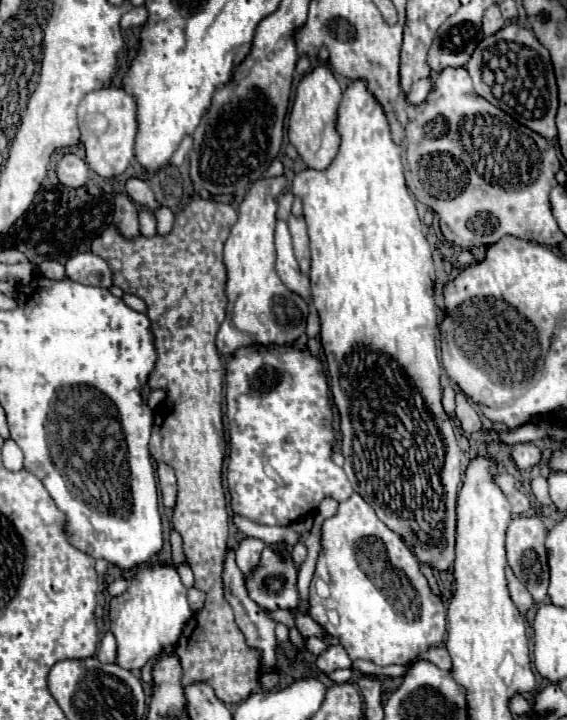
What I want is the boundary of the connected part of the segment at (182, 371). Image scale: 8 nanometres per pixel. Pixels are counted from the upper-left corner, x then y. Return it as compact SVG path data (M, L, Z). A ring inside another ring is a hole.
M193 196L187 208L175 218L175 226L167 236L145 238L139 236L135 240L125 240L115 226L109 226L101 236L93 240L91 250L105 258L113 270L113 282L127 294L135 294L145 300L147 316L153 326L155 346L159 352L157 366L149 376L149 388L165 388L165 402L155 408L155 424L149 442L149 452L153 460L167 462L175 468L179 494L177 506L173 510L173 528L183 538L185 558L195 574L195 588L207 594L205 606L193 614L193 618L185 624L183 634L175 646L175 658L183 670L183 686L191 682L207 682L217 698L225 704L235 704L257 688L259 684L259 656L245 644L243 634L239 632L233 616L233 608L225 600L223 588L223 562L227 552L227 536L229 536L229 516L227 502L221 484L221 468L225 458L225 432L223 432L223 376L221 376L221 358L215 348L215 334L225 320L227 312L227 270L223 264L223 244L229 236L231 226L237 222L237 210L231 204L209 202Z

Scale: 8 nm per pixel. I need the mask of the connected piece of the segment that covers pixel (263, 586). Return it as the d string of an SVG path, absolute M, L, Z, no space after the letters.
M267 546L257 570L245 580L249 596L265 610L297 610L301 600L297 592L299 568L289 552Z

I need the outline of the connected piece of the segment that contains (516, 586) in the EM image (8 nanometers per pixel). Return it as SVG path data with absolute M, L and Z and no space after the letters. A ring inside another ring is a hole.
M507 566L505 568L505 576L507 576L507 584L509 584L509 594L511 594L511 600L513 600L513 604L517 606L517 610L521 612L521 614L525 614L535 602L533 602L533 598L529 596L529 592L527 592L527 588L513 576L513 570Z

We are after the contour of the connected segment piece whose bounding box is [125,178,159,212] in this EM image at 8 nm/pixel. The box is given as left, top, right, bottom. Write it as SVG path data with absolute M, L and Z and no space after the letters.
M131 178L131 180L127 182L125 190L127 190L129 198L131 198L133 202L141 204L143 208L147 208L147 210L151 210L151 212L155 212L155 210L159 208L159 202L155 200L155 196L153 196L153 190L151 190L151 188L149 188L149 186L147 186L143 180Z

